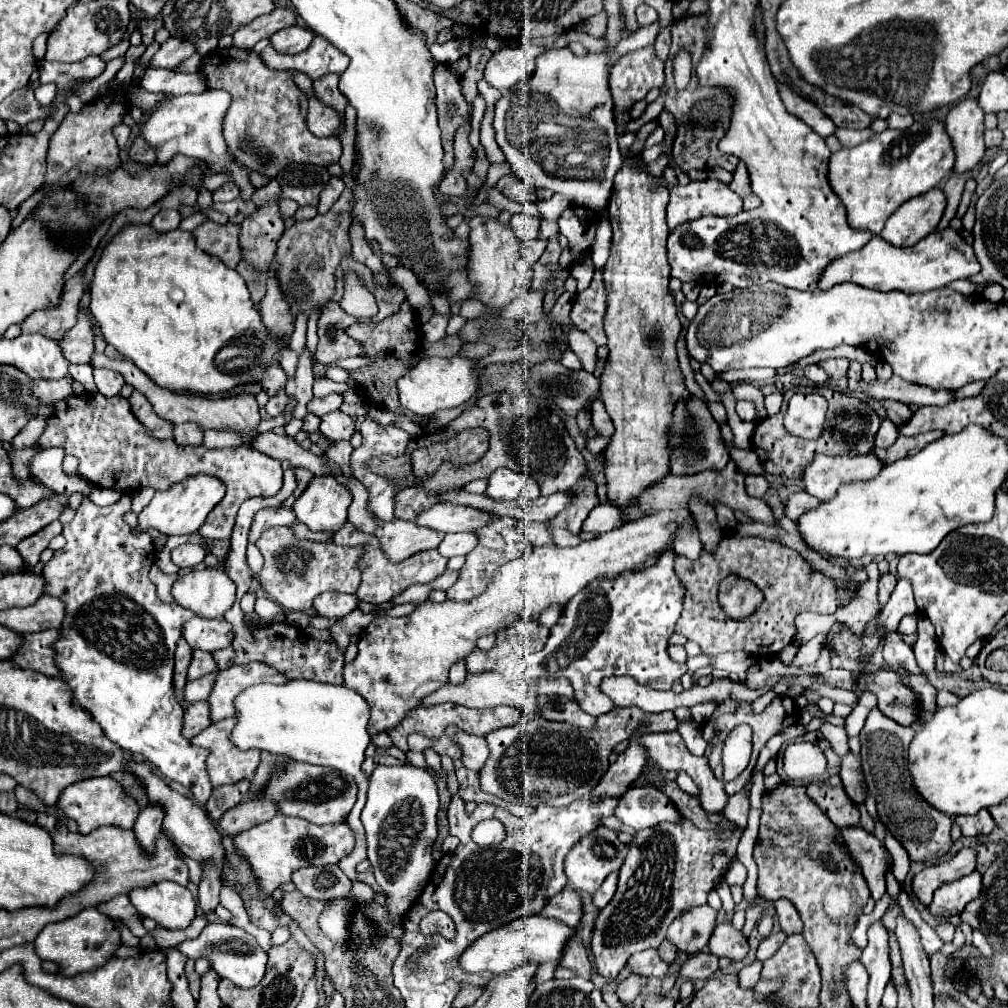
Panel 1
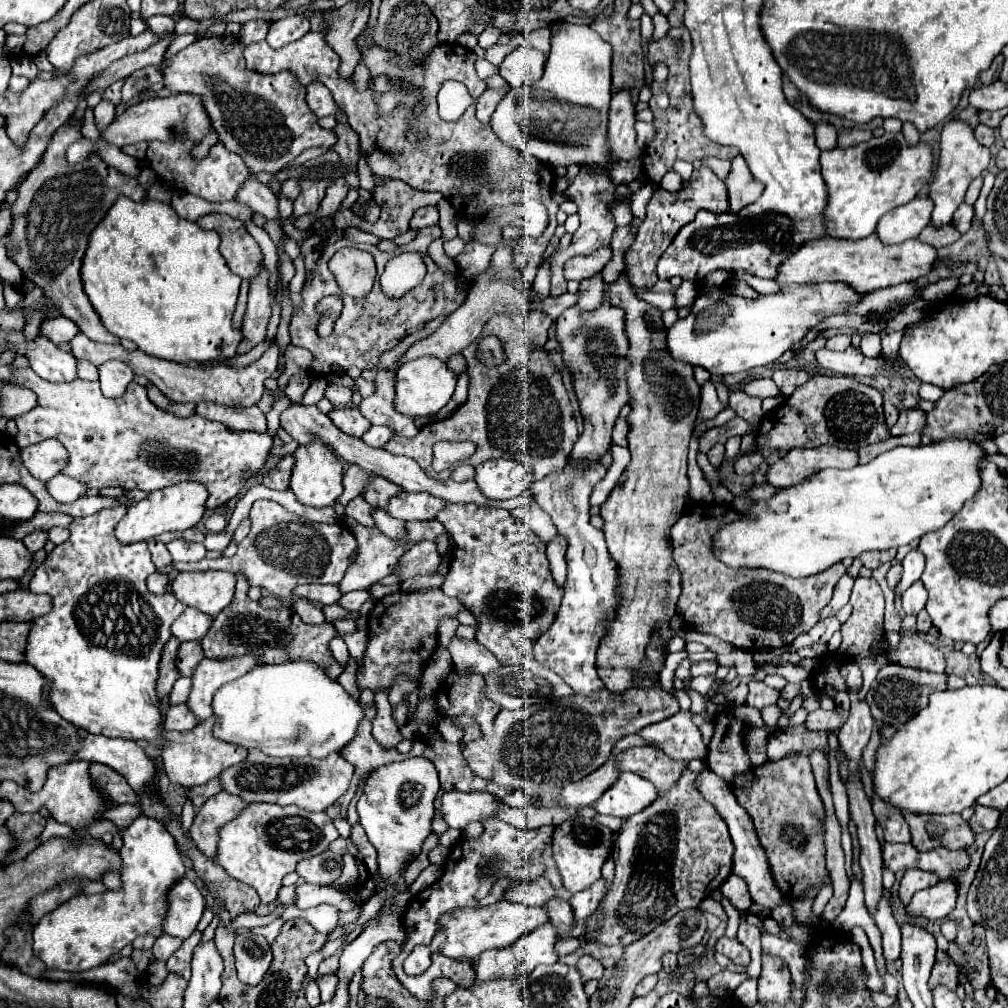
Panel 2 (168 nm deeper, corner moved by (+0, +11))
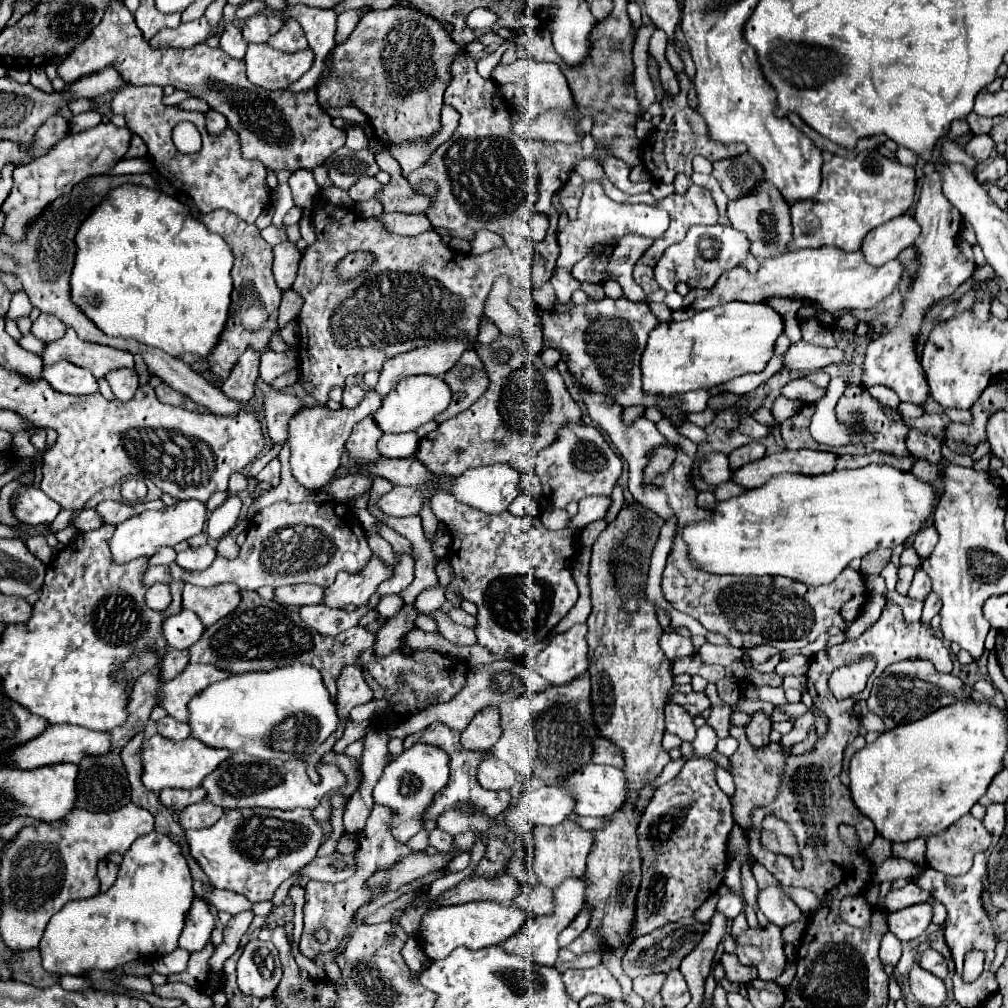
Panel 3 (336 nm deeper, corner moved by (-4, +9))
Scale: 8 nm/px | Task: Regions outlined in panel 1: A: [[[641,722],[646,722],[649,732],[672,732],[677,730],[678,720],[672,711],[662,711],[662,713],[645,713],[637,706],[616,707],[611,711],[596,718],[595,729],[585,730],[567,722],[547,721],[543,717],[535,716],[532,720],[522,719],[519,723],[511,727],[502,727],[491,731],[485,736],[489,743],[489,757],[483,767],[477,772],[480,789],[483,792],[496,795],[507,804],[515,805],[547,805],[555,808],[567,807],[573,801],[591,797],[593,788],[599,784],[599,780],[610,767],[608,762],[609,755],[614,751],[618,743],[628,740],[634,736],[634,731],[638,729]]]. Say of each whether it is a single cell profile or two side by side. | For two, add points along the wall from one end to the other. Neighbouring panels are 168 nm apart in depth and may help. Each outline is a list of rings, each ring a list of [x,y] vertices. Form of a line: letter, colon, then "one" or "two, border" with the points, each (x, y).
A: one

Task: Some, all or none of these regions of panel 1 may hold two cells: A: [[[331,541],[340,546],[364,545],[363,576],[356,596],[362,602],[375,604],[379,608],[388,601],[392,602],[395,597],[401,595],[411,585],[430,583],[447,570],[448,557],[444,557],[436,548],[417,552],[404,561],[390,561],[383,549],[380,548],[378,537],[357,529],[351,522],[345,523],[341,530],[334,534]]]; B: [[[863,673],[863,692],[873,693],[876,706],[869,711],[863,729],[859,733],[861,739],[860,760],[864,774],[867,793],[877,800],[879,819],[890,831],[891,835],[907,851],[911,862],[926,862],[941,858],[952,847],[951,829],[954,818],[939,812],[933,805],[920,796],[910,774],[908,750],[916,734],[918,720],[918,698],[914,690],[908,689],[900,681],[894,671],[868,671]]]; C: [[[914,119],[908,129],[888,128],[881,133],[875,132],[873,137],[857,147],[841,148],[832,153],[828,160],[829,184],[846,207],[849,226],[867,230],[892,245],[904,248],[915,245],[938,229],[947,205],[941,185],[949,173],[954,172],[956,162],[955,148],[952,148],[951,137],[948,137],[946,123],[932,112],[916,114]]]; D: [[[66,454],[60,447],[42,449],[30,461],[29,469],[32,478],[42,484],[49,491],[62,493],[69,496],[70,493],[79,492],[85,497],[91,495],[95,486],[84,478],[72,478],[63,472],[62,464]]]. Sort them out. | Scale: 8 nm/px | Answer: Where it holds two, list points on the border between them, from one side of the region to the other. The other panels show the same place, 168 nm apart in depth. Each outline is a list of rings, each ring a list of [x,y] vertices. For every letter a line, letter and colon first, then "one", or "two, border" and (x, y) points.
A: one
B: two, border (875, 706), (886, 716), (901, 724), (914, 725)
C: two, border (940, 186), (935, 186), (903, 202), (886, 219), (880, 235)
D: one

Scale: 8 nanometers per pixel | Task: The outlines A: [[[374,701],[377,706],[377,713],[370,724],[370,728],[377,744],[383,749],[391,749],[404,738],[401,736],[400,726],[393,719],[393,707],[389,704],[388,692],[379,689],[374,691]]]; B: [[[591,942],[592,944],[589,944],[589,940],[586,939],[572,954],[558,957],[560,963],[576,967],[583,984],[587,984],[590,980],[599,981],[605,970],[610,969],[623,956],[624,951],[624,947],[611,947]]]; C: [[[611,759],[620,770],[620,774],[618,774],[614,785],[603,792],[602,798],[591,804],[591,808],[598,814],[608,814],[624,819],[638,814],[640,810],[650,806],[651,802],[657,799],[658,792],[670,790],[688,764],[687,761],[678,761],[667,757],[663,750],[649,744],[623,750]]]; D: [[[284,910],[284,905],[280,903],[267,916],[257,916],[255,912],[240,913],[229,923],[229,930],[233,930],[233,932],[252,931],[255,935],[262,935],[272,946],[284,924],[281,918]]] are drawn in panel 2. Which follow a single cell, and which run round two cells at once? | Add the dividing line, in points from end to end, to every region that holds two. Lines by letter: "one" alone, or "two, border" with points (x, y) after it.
A: one
B: two, border (576, 966), (576, 962), (583, 955), (587, 954), (597, 958), (605, 969)
C: two, border (620, 771), (626, 770), (637, 773), (644, 777), (658, 791)
D: two, border (280, 918), (277, 917), (265, 925), (253, 927), (250, 930)

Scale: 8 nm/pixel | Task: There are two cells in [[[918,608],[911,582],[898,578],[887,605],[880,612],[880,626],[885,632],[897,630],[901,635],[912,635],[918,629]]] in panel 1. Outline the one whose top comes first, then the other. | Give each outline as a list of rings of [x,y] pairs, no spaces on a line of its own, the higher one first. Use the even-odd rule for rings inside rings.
[[[898,578],[897,586],[891,593],[887,605],[882,606],[880,612],[880,626],[885,632],[898,629],[898,625],[906,615],[919,615],[914,599],[911,582],[904,578]]]
[[[912,614],[912,615],[906,615],[905,617],[902,617],[898,629],[898,633],[901,633],[901,635],[912,635],[916,634],[918,629],[918,615]]]

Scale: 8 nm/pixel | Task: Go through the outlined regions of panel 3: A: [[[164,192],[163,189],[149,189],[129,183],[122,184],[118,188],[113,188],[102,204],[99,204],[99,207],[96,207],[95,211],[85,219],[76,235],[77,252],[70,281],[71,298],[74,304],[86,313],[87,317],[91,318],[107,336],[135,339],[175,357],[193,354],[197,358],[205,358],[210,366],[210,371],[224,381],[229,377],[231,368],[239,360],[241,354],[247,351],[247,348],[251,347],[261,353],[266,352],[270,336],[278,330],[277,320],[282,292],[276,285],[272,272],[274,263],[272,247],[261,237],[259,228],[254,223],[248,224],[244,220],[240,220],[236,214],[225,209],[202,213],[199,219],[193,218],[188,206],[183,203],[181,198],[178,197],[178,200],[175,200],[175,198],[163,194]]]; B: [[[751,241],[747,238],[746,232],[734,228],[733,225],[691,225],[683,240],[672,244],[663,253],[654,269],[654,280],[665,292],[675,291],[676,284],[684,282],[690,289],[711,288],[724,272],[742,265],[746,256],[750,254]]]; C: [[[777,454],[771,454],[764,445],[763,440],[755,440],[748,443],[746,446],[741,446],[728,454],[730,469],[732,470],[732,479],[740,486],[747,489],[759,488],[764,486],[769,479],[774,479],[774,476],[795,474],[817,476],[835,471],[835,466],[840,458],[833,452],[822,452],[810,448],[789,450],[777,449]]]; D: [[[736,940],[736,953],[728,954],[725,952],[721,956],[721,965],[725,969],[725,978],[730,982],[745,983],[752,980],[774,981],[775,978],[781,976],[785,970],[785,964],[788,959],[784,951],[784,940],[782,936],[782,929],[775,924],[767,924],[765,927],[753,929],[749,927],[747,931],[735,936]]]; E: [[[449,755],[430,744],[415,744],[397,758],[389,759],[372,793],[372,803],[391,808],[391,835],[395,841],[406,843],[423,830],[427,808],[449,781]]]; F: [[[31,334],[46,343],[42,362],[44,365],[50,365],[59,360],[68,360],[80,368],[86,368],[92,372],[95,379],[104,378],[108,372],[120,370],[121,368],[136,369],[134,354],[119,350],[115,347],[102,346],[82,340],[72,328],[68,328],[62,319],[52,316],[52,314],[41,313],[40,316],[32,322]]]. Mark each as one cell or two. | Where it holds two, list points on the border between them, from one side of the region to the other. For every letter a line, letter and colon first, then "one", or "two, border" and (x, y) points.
A: two, border (198, 220), (208, 231), (220, 235), (233, 257), (228, 317), (217, 344), (205, 358)
B: one
C: two, border (767, 450), (759, 459), (745, 463), (732, 471)
D: two, border (736, 953), (742, 963), (749, 964), (755, 969), (758, 979)
E: one
F: two, border (68, 328), (61, 337), (46, 343)

